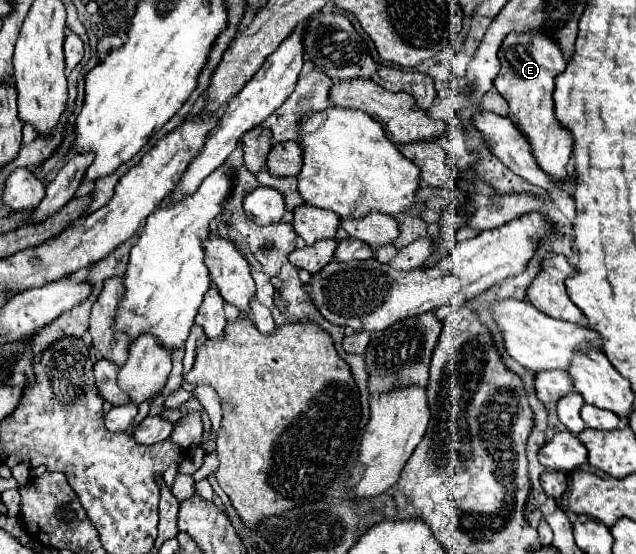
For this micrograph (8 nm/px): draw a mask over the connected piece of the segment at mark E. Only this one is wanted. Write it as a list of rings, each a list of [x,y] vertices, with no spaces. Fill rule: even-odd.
[[[547,31],[509,33],[499,49],[499,61],[501,71],[495,77],[495,89],[507,99],[509,115],[529,139],[539,167],[551,177],[563,179],[567,175],[565,167],[573,151],[573,135],[569,135],[569,131],[557,123],[557,115],[553,115],[555,75],[567,65],[563,51]]]

